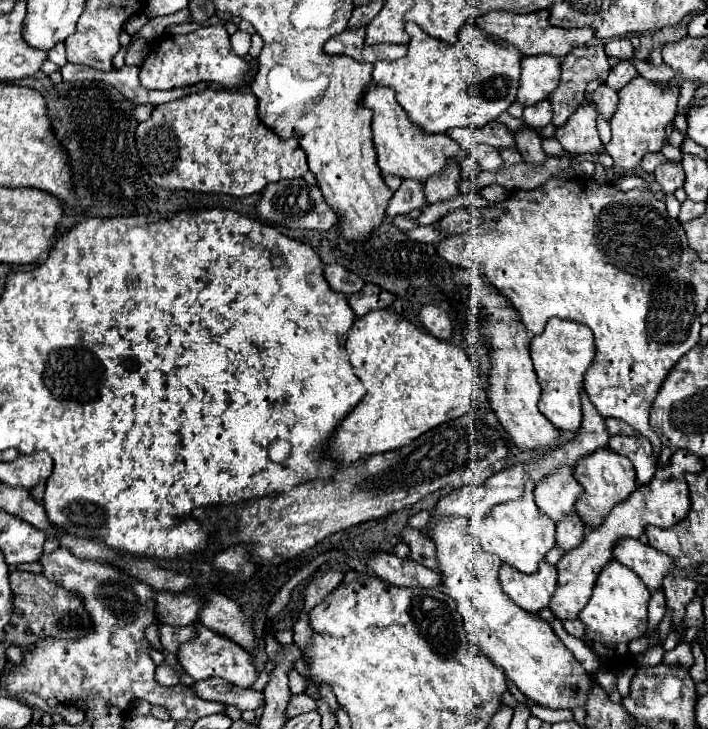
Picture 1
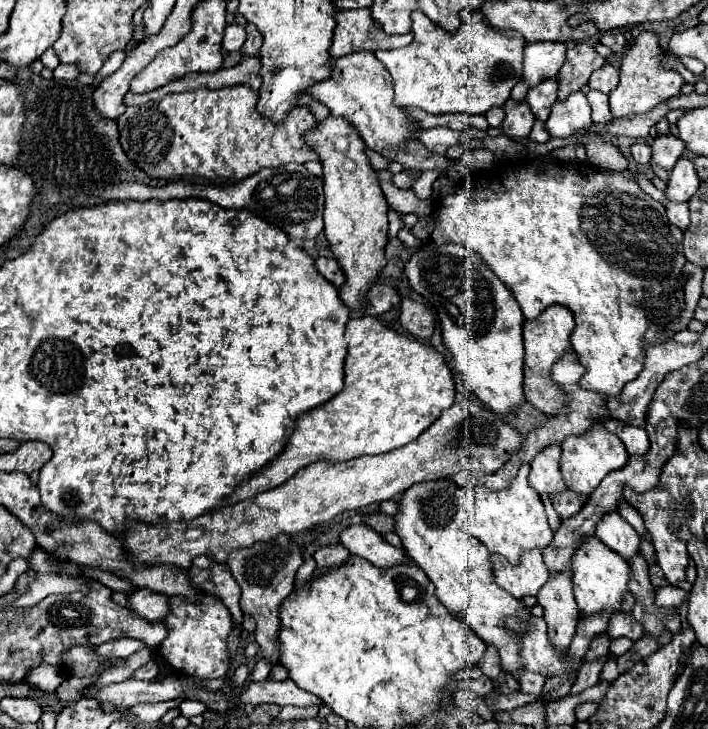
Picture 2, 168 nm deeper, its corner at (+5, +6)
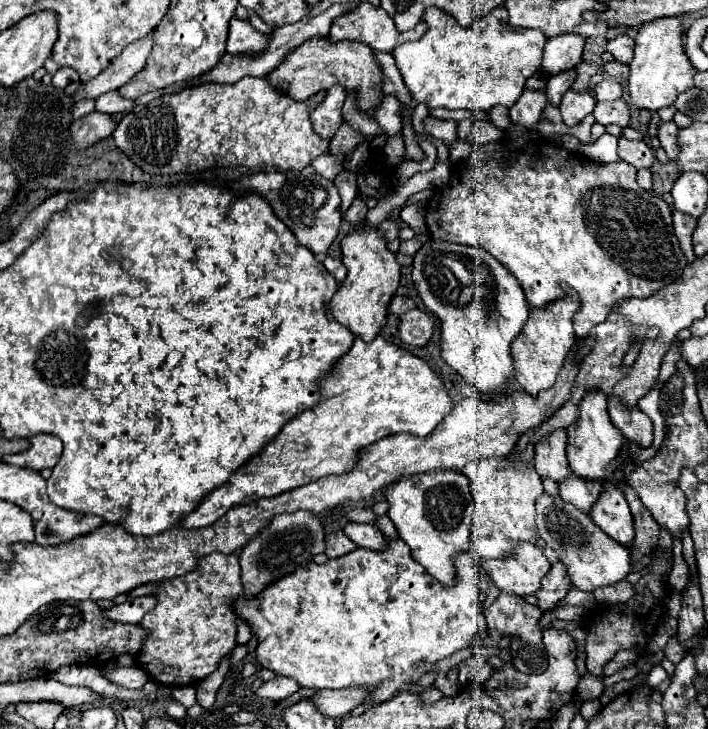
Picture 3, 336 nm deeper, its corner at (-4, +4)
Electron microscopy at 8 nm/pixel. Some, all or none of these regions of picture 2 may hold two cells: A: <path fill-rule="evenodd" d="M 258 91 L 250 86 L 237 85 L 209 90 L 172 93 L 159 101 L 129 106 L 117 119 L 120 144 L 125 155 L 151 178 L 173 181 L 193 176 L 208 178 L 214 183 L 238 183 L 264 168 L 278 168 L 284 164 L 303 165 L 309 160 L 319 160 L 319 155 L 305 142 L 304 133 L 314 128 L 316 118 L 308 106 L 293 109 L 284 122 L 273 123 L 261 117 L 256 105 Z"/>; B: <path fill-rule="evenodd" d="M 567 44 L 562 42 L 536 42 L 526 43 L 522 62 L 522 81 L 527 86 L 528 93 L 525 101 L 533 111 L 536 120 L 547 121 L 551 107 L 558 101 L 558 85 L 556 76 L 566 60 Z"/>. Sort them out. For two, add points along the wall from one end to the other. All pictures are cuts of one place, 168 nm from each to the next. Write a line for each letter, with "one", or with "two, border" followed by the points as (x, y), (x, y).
A: one
B: two, border (555, 78), (548, 77), (528, 89)

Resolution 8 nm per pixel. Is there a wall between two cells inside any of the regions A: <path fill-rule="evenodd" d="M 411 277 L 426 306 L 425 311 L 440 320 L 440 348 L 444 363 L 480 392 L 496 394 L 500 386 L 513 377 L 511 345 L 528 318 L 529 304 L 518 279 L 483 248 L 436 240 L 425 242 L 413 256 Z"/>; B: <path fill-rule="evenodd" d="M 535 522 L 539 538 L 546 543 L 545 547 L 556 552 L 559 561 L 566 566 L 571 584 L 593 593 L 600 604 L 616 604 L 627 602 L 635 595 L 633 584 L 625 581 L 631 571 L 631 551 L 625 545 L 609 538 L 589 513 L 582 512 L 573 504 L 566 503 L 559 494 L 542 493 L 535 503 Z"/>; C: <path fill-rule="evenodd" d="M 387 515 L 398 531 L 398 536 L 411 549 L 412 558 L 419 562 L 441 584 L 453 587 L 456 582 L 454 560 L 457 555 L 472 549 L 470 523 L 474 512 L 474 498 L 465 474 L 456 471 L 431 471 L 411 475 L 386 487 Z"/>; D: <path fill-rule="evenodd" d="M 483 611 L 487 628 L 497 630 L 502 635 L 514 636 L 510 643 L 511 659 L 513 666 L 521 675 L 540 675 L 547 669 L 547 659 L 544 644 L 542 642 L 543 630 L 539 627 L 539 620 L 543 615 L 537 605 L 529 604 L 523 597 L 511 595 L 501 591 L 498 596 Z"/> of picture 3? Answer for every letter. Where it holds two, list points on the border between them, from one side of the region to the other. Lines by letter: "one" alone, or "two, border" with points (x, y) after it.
A: one
B: two, border (624, 580), (621, 579), (616, 583), (598, 587), (592, 592)
C: one
D: one

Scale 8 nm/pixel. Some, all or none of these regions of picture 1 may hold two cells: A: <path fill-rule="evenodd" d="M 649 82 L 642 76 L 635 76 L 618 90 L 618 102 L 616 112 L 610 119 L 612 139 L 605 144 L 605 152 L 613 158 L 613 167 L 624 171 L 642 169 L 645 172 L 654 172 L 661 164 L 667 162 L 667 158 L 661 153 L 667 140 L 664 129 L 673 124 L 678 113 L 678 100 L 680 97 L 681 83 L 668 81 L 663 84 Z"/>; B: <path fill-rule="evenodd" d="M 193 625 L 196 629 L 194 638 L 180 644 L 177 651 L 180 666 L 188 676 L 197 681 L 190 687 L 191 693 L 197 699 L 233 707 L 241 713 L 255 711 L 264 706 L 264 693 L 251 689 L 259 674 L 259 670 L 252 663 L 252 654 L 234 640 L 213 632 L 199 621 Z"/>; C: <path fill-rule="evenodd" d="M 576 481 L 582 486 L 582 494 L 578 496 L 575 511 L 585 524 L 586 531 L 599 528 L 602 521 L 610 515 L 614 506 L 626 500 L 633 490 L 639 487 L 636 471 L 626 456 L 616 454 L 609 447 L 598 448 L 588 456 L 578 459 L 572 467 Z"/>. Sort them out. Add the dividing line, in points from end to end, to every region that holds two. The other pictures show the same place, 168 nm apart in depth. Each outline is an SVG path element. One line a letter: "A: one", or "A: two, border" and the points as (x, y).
A: two, border (660, 152), (647, 152), (639, 160), (639, 167)
B: two, border (196, 680), (214, 676), (240, 687), (250, 688)
C: one

